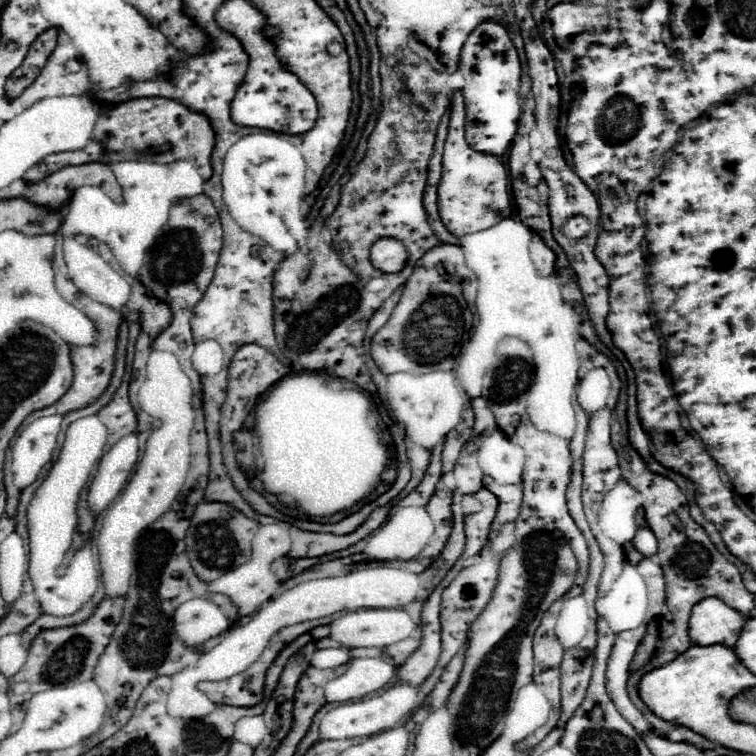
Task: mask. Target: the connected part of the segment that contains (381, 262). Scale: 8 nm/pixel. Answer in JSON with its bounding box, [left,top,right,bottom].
[371,238,407,272]

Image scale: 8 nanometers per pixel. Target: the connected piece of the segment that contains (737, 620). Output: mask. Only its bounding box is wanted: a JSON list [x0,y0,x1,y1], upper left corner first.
[689,598,745,648]

